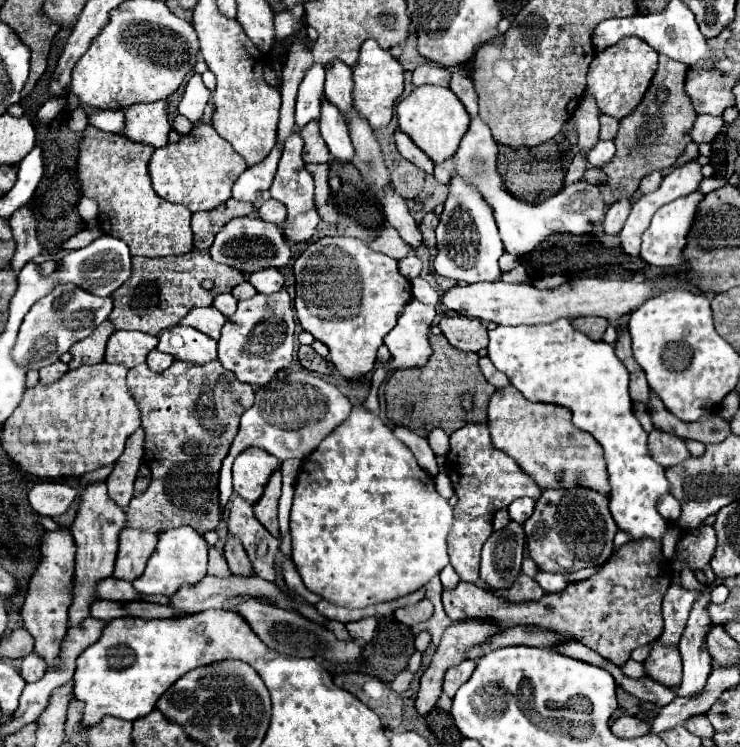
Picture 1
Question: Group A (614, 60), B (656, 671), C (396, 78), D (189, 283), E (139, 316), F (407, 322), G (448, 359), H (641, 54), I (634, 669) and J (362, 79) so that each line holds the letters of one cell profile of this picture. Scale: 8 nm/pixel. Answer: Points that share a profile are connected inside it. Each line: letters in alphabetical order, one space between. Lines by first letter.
A H
B
C J
D E
F
G
I

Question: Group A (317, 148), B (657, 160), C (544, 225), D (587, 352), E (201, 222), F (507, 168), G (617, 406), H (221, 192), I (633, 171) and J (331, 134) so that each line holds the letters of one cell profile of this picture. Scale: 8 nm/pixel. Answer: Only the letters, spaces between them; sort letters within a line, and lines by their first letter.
A
B I
C
D G
E
F
H
J

